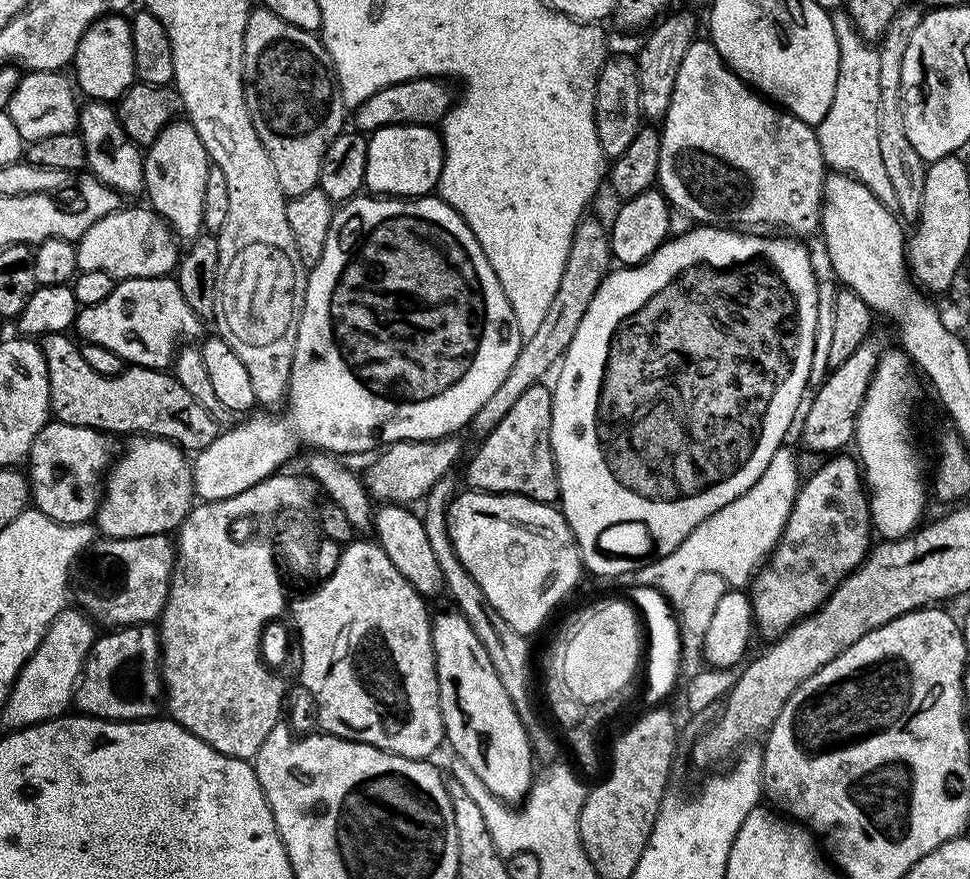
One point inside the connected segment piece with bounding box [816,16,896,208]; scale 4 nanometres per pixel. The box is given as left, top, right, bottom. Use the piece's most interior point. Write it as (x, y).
(848, 138)

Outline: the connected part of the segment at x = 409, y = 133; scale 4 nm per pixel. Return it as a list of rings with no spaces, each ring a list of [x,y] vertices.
[[[399,124],[379,128],[367,137],[363,187],[384,198],[415,198],[437,191],[444,165],[444,141],[435,127],[427,124]]]

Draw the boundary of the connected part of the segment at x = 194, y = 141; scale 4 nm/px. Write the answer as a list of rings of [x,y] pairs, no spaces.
[[[176,118],[156,135],[154,142],[144,152],[144,192],[152,211],[157,212],[177,237],[191,238],[200,235],[202,222],[202,193],[206,190],[206,174],[210,167],[208,151],[202,146],[202,138],[187,119]]]

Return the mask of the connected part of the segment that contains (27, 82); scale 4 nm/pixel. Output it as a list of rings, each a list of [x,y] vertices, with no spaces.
[[[31,70],[21,75],[6,111],[14,126],[18,126],[18,134],[26,142],[77,131],[80,119],[77,93],[74,91],[73,81],[69,77],[67,80],[64,75],[63,71],[33,72]]]

